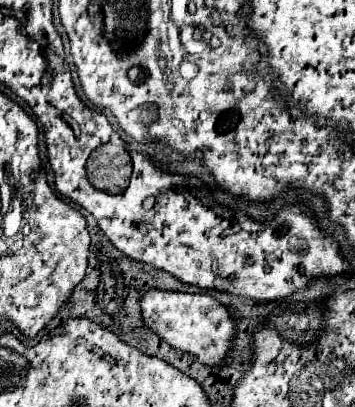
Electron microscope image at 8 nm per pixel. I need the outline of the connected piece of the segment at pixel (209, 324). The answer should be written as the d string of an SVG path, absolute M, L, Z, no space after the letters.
M148 289L140 297L140 309L146 329L154 331L158 337L168 341L174 349L196 355L206 365L218 365L234 339L234 325L226 307L206 293L182 293L182 291L162 291Z

